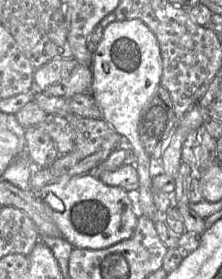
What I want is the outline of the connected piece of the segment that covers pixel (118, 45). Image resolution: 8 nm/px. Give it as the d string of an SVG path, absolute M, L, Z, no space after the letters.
M140 19L115 20L104 28L103 36L93 53L91 94L98 103L102 118L131 145L139 176L138 209L153 222L165 221L166 213L157 209L152 195L150 156L138 131L140 113L161 83L163 73L160 46L155 34Z

